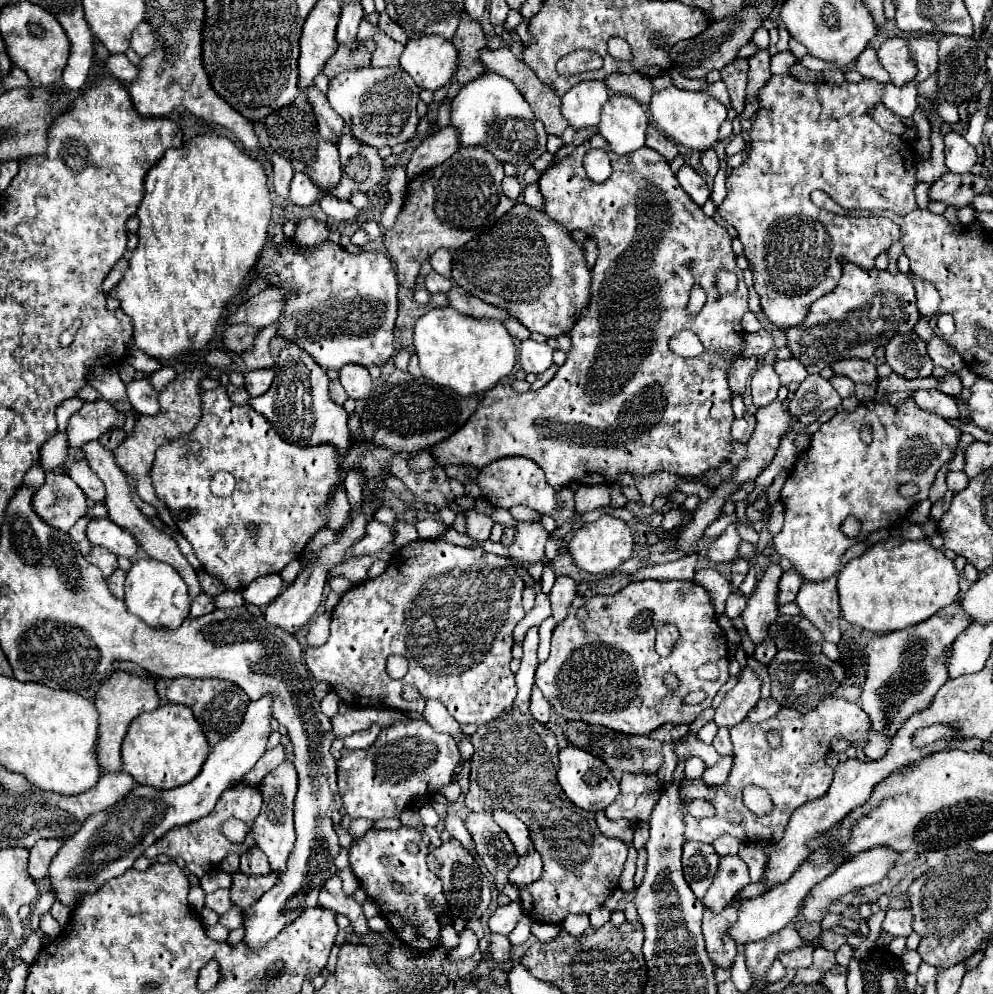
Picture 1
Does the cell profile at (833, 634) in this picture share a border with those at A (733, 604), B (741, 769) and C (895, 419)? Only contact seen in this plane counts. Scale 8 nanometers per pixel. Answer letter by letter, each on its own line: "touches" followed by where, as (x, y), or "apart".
A: apart
B: apart
C: touches (821, 580)

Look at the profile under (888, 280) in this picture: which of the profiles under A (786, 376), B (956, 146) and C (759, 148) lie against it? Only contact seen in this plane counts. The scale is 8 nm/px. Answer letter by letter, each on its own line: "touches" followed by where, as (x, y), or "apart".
A: touches (801, 364)
B: apart
C: touches (830, 290)

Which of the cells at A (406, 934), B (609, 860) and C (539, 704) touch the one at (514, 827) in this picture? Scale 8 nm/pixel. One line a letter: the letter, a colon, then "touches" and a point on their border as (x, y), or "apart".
A: apart
B: touches (517, 818)
C: apart

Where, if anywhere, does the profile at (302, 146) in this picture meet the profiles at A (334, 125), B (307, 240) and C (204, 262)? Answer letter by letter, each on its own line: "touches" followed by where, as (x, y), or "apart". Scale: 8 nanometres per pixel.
A: touches (315, 119)
B: apart
C: apart

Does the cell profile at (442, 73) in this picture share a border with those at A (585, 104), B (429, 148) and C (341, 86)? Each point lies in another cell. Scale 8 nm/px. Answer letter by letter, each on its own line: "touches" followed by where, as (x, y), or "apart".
A: apart
B: apart
C: touches (409, 76)

